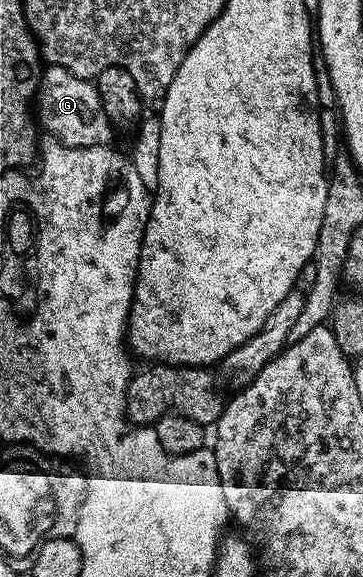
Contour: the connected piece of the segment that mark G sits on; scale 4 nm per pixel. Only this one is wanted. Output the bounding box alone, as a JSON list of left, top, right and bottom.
[35,65,115,148]

